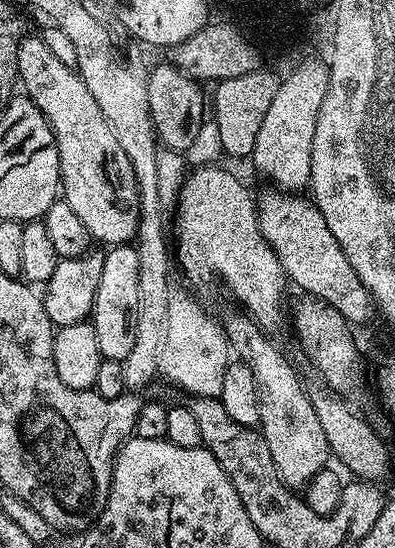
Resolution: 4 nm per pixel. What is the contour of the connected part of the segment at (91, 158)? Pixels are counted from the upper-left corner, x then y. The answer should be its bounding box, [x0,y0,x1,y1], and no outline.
[17,35,139,247]

